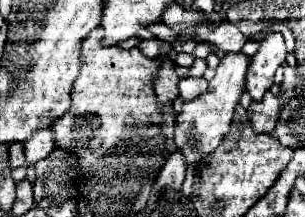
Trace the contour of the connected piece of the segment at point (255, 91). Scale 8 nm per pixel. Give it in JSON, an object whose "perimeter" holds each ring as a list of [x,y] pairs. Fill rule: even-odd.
{"perimeter":[[[269,33],[263,41],[259,51],[253,55],[249,71],[247,71],[247,91],[251,93],[253,101],[261,101],[265,91],[273,85],[273,77],[279,65],[285,63],[287,49],[285,39],[281,33]]]}

